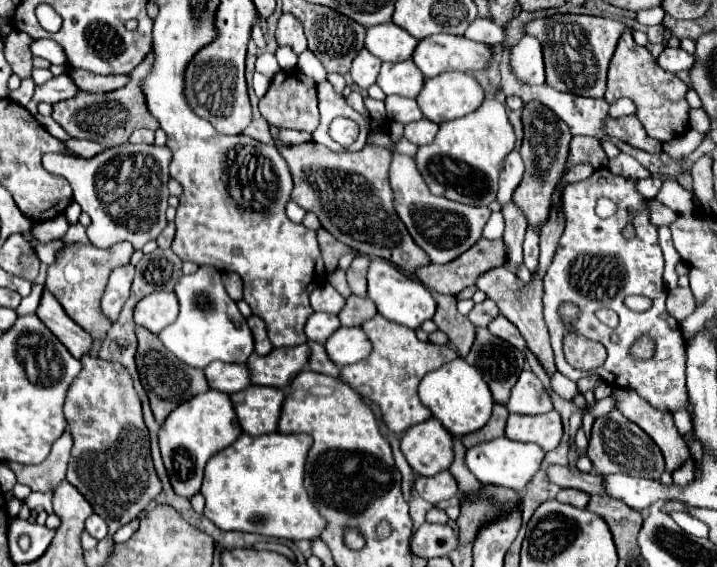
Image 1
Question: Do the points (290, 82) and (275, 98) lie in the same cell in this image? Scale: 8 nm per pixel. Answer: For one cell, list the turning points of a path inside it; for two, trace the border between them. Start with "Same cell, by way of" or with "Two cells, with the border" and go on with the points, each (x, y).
Same cell, by way of (280, 90)

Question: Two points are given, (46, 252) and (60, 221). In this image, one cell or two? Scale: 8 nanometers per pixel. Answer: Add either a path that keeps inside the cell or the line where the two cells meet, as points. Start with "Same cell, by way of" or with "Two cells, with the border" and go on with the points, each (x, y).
Two cells, with the border (31, 231), (36, 235), (36, 238), (38, 238), (38, 240), (41, 240), (43, 243), (48, 243), (50, 242), (50, 240), (62, 239)

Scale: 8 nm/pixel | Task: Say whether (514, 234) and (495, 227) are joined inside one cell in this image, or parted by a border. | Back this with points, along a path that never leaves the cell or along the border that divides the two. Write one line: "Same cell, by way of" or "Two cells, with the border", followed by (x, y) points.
Two cells, with the border (501, 212), (505, 220), (505, 230), (502, 238)

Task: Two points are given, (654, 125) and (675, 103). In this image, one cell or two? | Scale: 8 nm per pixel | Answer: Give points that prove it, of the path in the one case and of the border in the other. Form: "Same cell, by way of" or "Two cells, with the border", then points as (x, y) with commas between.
Same cell, by way of (672, 120)

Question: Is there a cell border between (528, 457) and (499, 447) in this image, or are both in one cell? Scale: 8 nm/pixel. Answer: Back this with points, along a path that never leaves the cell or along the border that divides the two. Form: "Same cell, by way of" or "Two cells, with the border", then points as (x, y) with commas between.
Same cell, by way of (514, 459)

